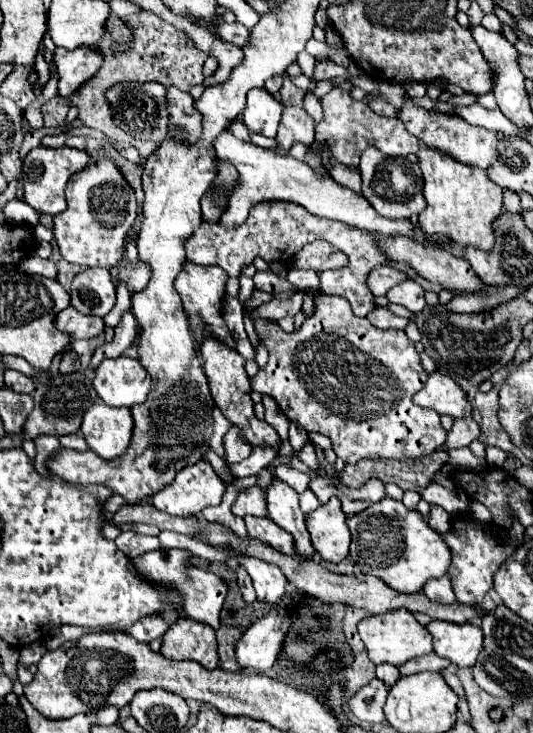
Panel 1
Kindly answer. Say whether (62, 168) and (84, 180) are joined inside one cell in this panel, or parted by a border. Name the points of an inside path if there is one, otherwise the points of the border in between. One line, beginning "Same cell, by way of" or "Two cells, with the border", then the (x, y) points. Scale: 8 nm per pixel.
Two cells, with the border (54, 216), (59, 215), (59, 213), (66, 209), (65, 191), (69, 179), (75, 173), (85, 169), (92, 160)

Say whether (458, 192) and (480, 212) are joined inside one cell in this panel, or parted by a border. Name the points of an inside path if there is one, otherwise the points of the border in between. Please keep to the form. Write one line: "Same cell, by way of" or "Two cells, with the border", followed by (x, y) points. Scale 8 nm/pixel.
Same cell, by way of (472, 200)

